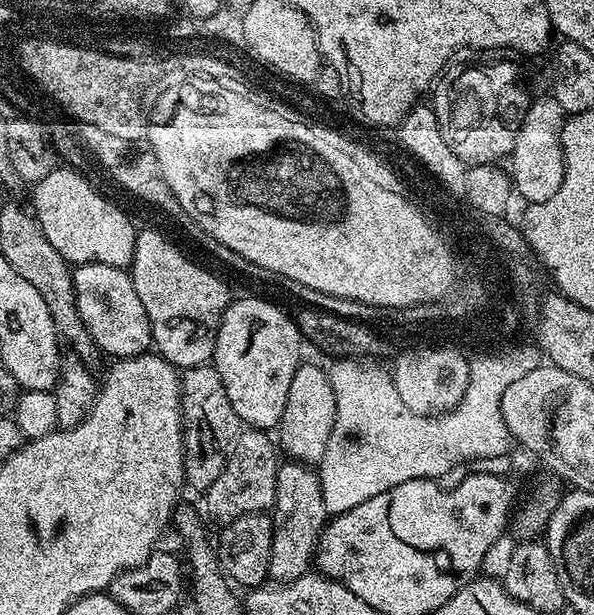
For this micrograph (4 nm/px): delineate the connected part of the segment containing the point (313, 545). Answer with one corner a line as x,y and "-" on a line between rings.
292,460
282,461
278,465
271,517
273,535
269,578
277,584
294,582
304,574
310,573
317,553
317,541
321,539
321,531
324,530
327,521
321,476
312,465

